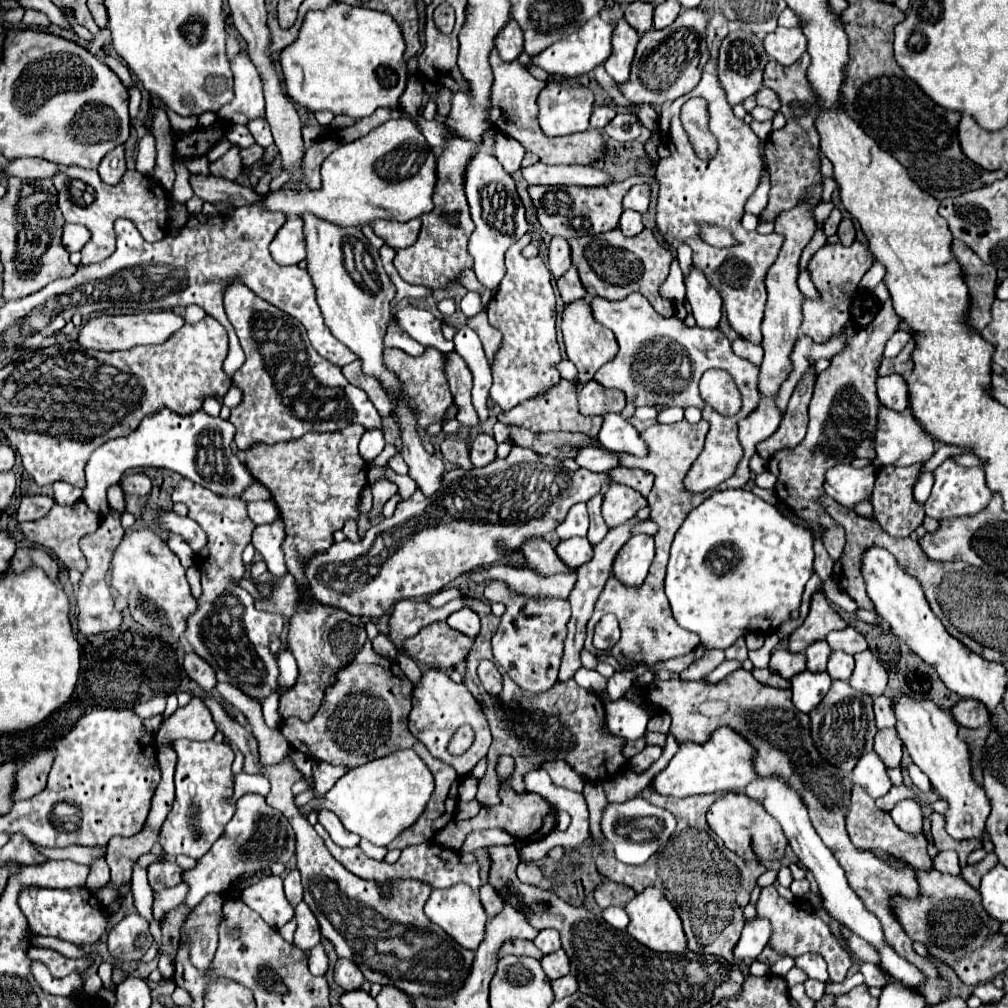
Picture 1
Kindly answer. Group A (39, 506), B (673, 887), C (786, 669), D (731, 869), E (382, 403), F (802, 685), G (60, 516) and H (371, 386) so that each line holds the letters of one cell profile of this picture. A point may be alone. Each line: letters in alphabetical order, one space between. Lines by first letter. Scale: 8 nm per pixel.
A
B D
C
E H
F
G

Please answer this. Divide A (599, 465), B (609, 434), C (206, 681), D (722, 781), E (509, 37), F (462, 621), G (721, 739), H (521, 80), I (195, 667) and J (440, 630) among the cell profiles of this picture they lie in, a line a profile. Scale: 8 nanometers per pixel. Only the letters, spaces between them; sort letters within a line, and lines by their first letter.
A
B
C I
D G
E
F
H
J

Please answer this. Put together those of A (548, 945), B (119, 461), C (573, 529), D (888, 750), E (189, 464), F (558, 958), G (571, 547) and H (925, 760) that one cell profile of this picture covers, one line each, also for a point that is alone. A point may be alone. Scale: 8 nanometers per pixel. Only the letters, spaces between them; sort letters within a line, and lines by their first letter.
A
B E
C
D
F
G
H

